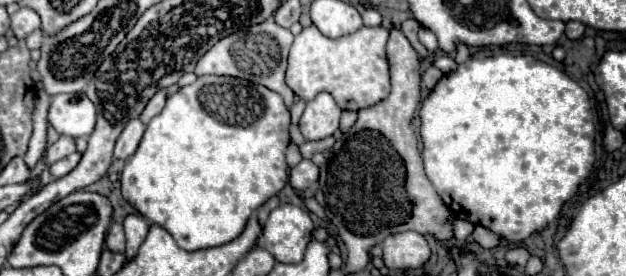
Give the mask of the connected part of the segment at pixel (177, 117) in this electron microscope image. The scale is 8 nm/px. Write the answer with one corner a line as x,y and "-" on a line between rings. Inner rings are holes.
206,75
168,97
166,107
146,127
136,153
120,175
122,197
148,221
164,227
184,251
224,245
236,239
250,215
288,183
286,147
290,111
282,97
264,85
236,77

